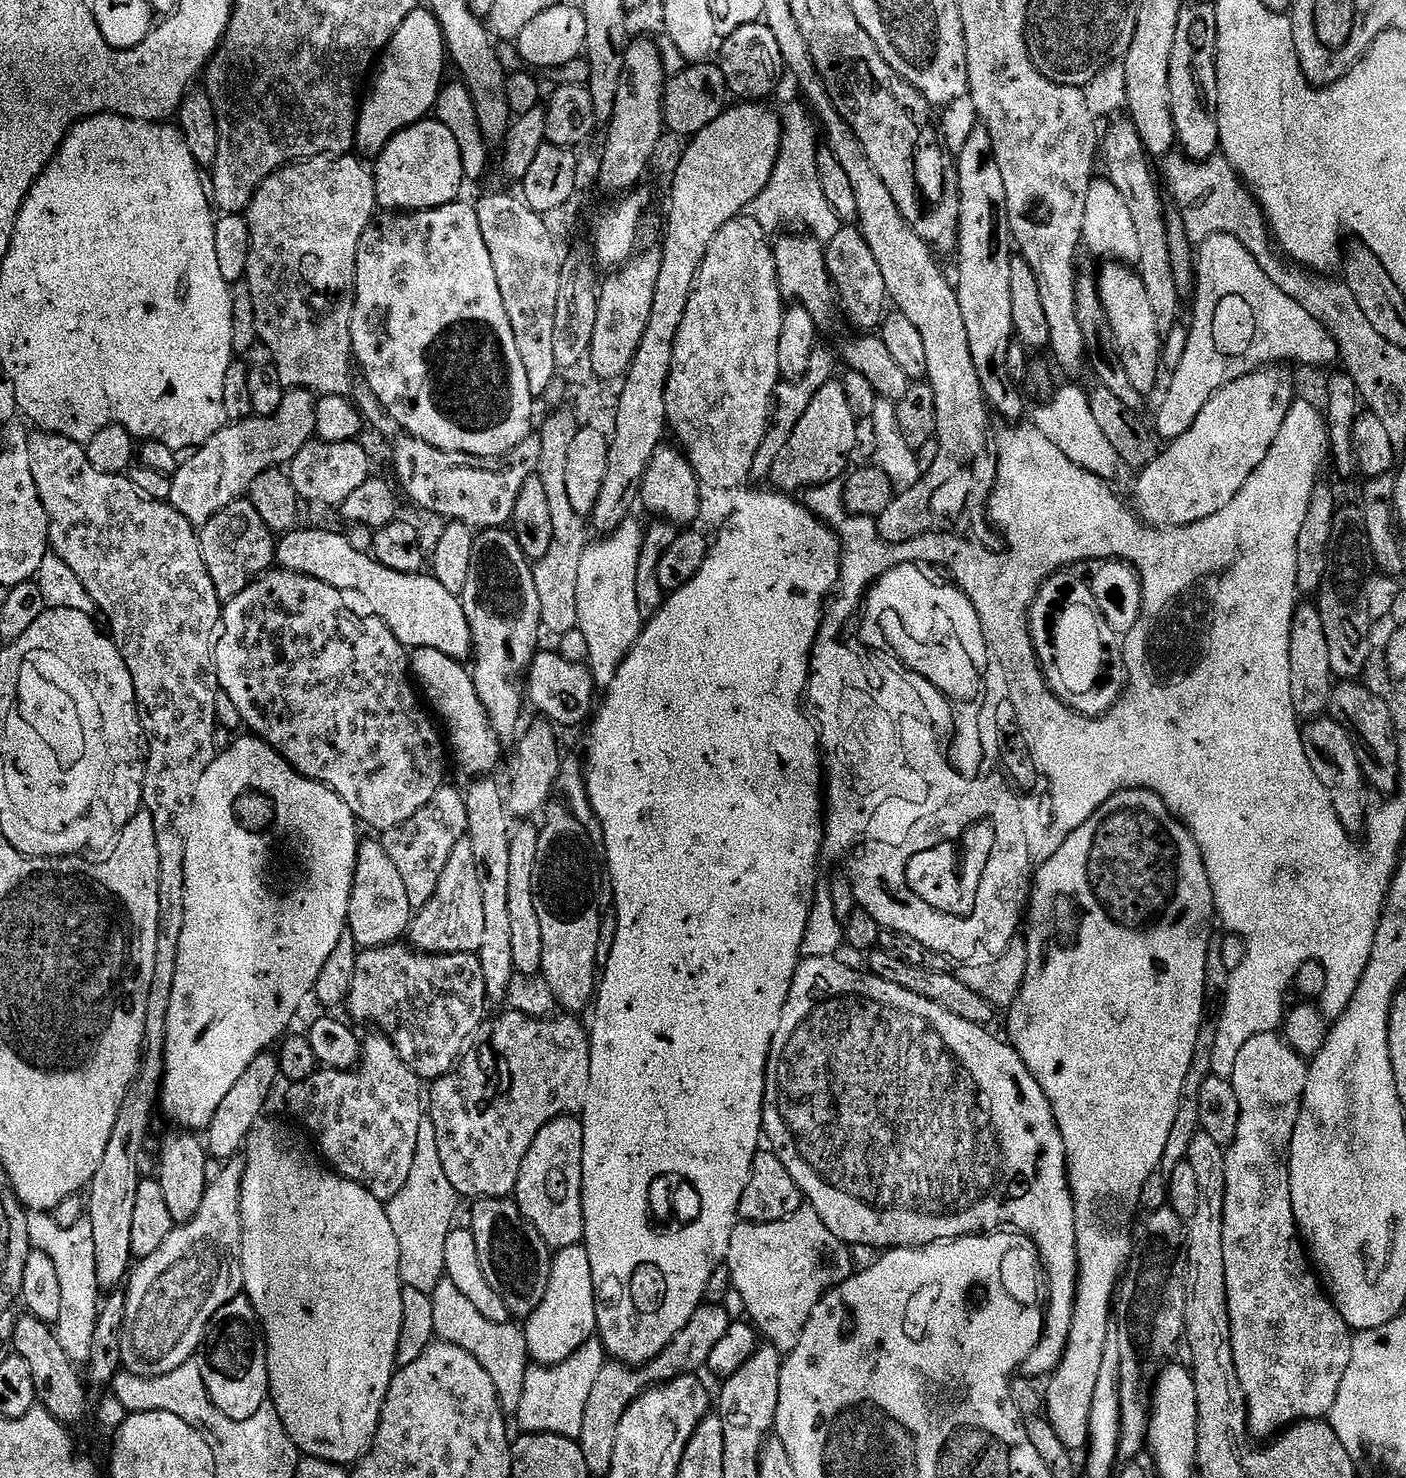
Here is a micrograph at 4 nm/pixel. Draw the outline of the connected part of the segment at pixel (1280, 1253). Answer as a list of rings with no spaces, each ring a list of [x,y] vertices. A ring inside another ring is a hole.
[[[1300,1108],[1242,1109],[1237,1136],[1224,1154],[1226,1182],[1222,1185],[1224,1216],[1220,1220],[1220,1233],[1232,1358],[1240,1389],[1248,1401],[1248,1423],[1257,1437],[1271,1437],[1272,1428],[1327,1417],[1336,1400],[1342,1374],[1352,1357],[1350,1329],[1336,1313],[1321,1281],[1313,1273],[1313,1277],[1308,1273],[1310,1260],[1298,1239],[1290,1194],[1288,1155],[1299,1113]]]

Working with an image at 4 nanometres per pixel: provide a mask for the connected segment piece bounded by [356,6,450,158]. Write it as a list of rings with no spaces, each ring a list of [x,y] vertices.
[[[424,6],[414,10],[388,46],[375,73],[376,81],[375,76],[371,81],[372,93],[369,96],[367,93],[358,116],[358,148],[371,158],[379,157],[396,136],[407,133],[412,125],[421,123],[441,99],[445,87],[444,67],[449,67],[449,64],[448,49],[435,14]]]

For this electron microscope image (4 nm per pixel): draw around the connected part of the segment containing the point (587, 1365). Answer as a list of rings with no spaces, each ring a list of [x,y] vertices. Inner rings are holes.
[[[593,1338],[587,1340],[570,1358],[566,1358],[566,1362],[555,1365],[551,1370],[529,1371],[524,1393],[514,1413],[514,1419],[520,1423],[519,1431],[524,1434],[541,1432],[547,1436],[565,1436],[567,1440],[579,1441],[586,1401],[605,1363],[604,1341]]]

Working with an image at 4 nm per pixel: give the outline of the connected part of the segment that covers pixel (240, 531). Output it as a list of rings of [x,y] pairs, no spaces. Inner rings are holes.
[[[249,502],[231,504],[229,508],[210,518],[210,522],[199,529],[198,535],[210,582],[214,582],[214,590],[221,602],[233,600],[235,596],[242,594],[242,590],[255,584],[273,567],[277,541]]]

